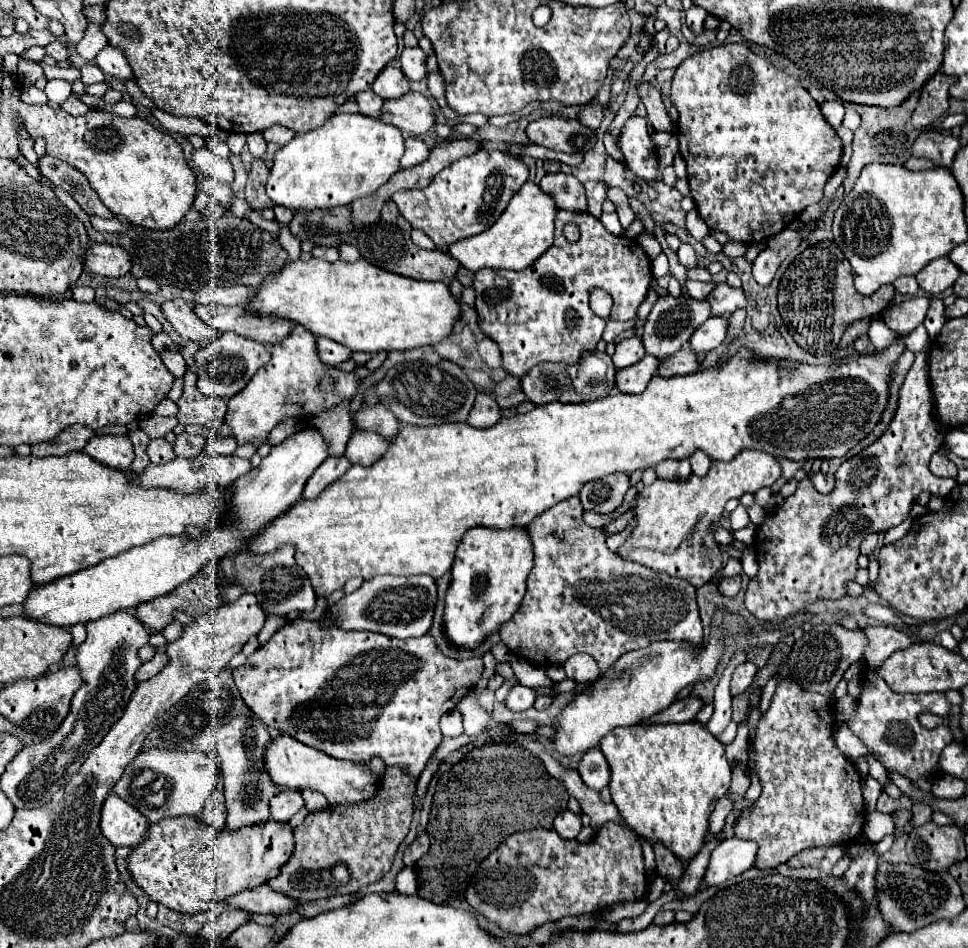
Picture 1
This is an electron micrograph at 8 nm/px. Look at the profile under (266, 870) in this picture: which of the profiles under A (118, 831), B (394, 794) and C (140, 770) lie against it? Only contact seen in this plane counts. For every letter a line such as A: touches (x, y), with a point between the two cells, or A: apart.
A: touches (145, 838)
B: touches (287, 860)
C: touches (174, 817)

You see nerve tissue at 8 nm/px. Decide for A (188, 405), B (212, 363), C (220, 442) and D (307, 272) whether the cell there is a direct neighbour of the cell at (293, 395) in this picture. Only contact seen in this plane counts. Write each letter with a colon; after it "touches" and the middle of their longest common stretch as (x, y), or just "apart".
A: touches (225, 412)
B: touches (253, 376)
C: touches (235, 439)
D: touches (307, 329)

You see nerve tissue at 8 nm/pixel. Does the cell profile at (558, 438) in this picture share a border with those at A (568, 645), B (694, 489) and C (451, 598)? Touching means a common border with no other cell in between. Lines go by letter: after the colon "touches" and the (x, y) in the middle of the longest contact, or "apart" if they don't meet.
A: touches (549, 508)
B: touches (743, 451)
C: touches (480, 526)

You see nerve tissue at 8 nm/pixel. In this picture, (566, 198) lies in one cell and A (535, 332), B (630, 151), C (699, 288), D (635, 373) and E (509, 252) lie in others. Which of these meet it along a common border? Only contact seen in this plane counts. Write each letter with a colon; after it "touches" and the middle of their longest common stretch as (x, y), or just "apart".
A: touches (572, 211)
B: apart
C: apart
D: apart
E: touches (549, 195)

